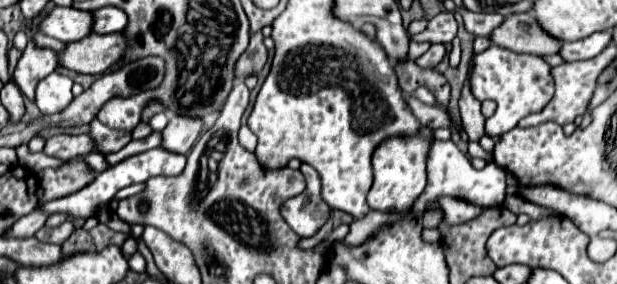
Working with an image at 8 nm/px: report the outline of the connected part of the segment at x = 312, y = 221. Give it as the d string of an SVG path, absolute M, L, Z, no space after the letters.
M303 164L301 172L307 180L307 188L281 204L281 216L301 238L311 238L329 220L331 208L321 198L321 176L317 170L309 164Z

